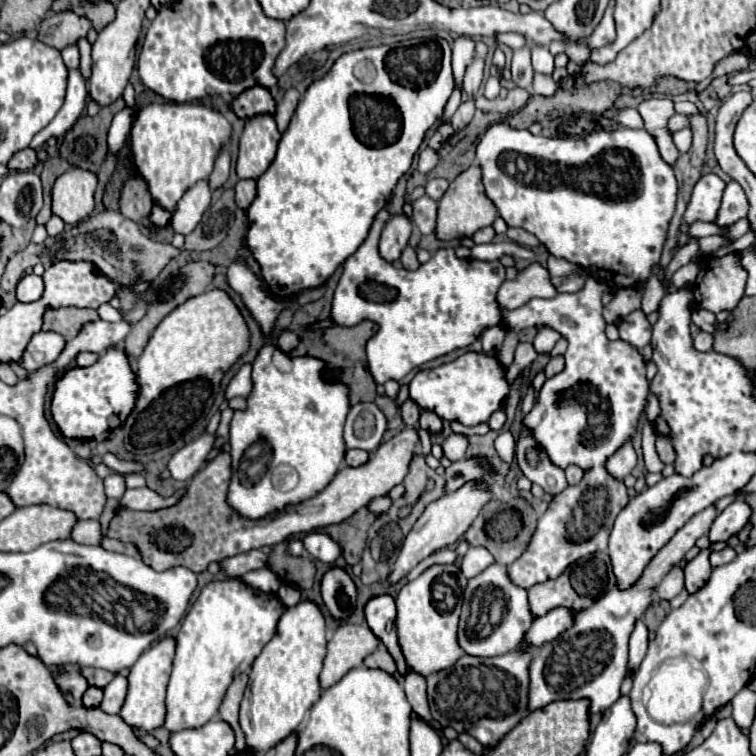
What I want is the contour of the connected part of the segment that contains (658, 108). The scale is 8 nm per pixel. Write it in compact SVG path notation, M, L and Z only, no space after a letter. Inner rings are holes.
M669 98L645 100L639 104L639 114L643 118L645 130L655 138L661 158L673 166L679 158L679 150L675 148L675 144L671 140L671 132L667 130L667 122L675 114L673 102Z

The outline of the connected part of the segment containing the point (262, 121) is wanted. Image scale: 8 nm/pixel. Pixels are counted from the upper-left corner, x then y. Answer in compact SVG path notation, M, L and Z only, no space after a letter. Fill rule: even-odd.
M259 114L245 122L239 140L237 176L257 180L273 162L281 134L271 114Z

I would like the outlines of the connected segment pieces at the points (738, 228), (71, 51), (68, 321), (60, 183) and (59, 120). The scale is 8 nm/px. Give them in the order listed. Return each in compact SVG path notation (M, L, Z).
M741 218L739 222L735 222L735 224L729 228L729 232L727 232L725 236L729 236L731 240L737 240L737 238L741 238L743 234L747 234L749 230L751 230L751 226L749 226L747 218Z
M67 46L65 50L61 50L61 56L63 56L63 64L67 68L79 68L79 52L77 52L77 46Z
M57 308L57 310L47 310L45 312L45 322L43 330L51 330L57 334L63 334L65 338L77 336L83 324L97 320L99 314L97 310L91 308Z
M69 168L55 180L53 214L67 224L77 224L95 208L97 176L83 168Z
M69 70L69 90L65 96L65 104L57 112L57 116L43 130L39 130L39 134L35 134L35 138L31 140L31 148L35 150L35 148L43 146L53 136L55 138L63 136L81 116L81 112L85 108L85 100L87 100L87 88L85 88L85 80L83 80L81 72Z

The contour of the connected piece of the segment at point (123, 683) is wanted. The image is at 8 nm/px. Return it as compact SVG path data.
M117 674L105 688L103 688L105 696L103 696L103 702L101 702L101 710L107 712L107 714L119 714L123 702L125 702L125 696L127 696L127 678Z

